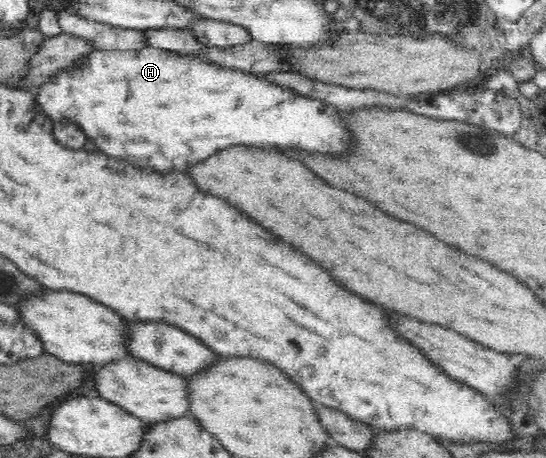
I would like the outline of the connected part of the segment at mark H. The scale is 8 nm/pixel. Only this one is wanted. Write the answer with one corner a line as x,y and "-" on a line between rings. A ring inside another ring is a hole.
149,46
143,51
97,49
78,67
58,72
49,82
34,90
39,108
54,122
65,119
77,121
88,139
95,141
109,156
145,166
149,164
147,158
155,150
153,166
157,166
157,172
169,172
171,168
183,172
189,164
215,154
219,148
235,144
263,144
309,154
325,154
331,158
349,158
351,152
357,150
350,124
334,104
319,97
301,96
295,89
278,85
265,75
255,75
163,48
-
135,144
141,146
137,152
131,148

